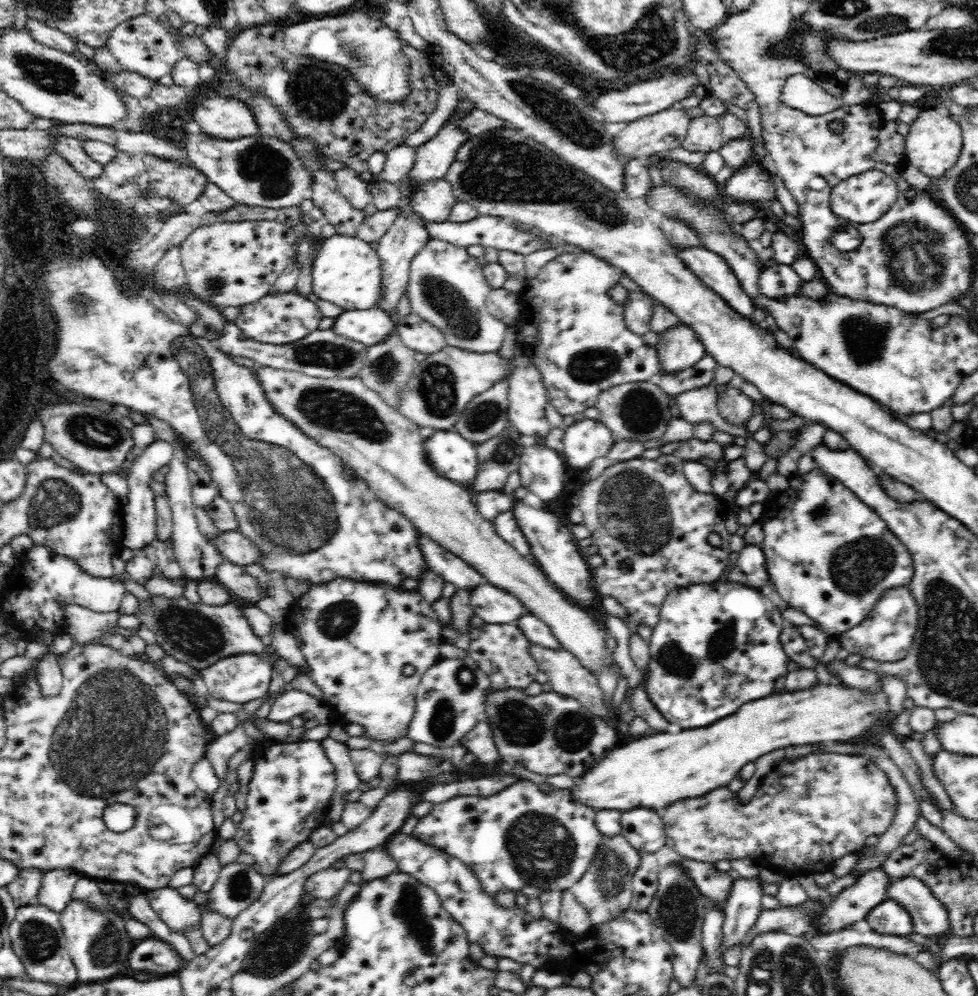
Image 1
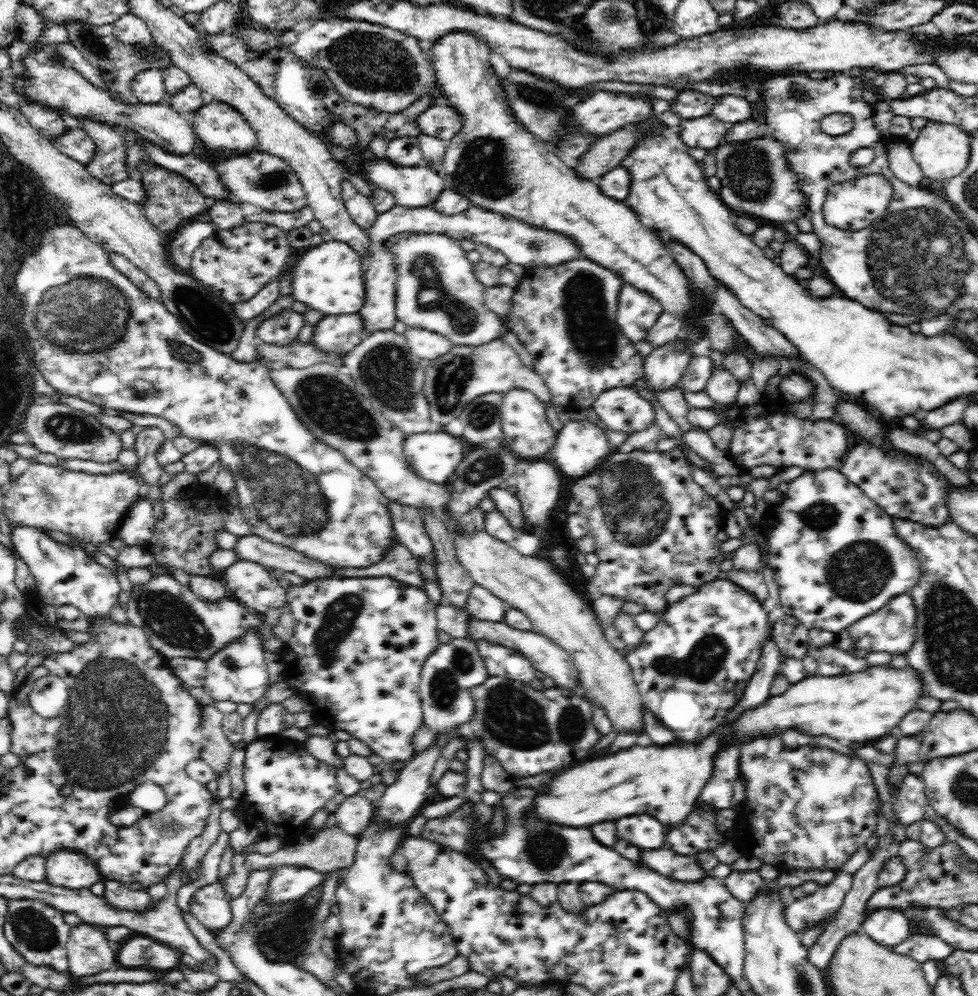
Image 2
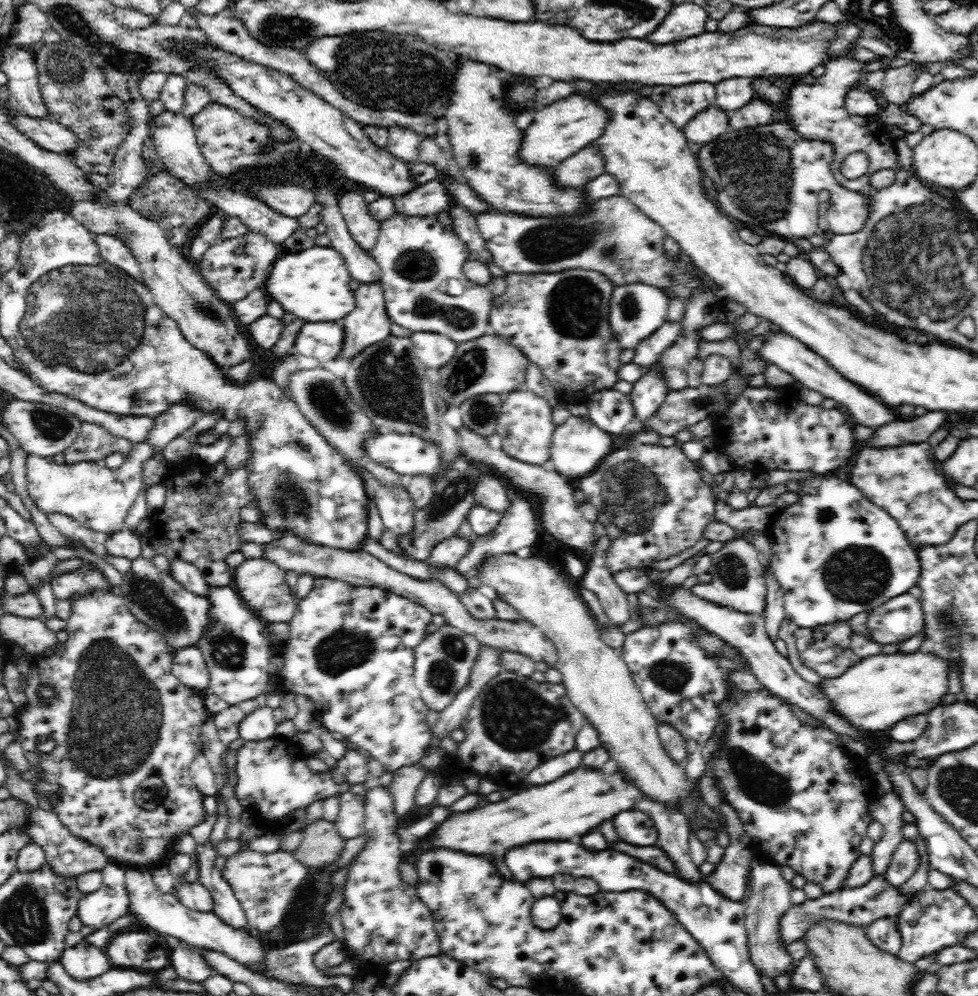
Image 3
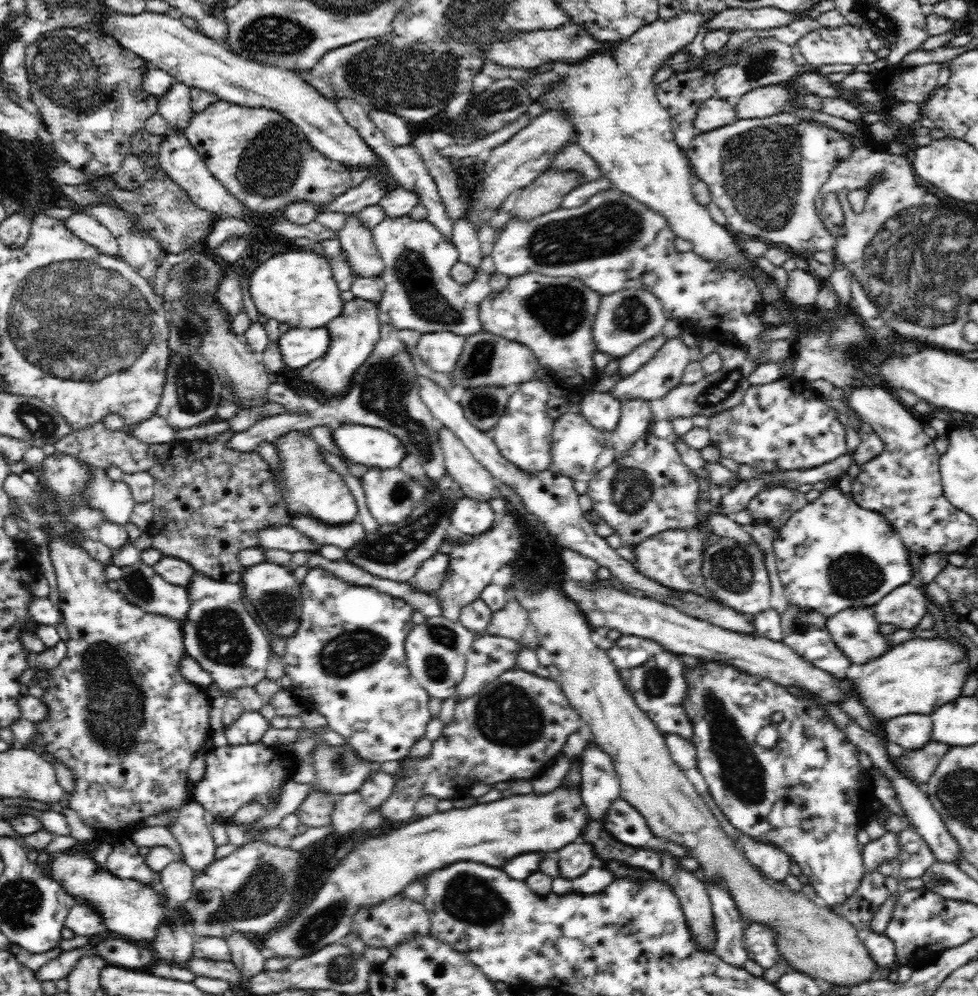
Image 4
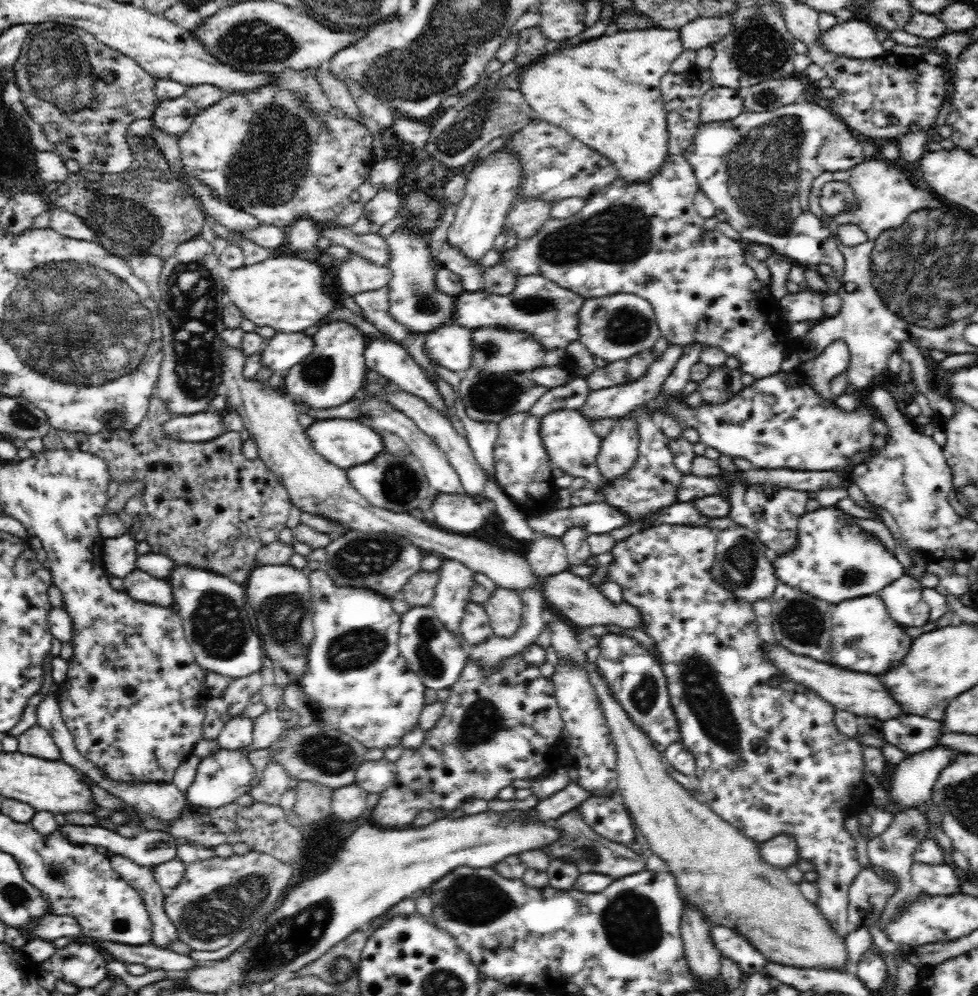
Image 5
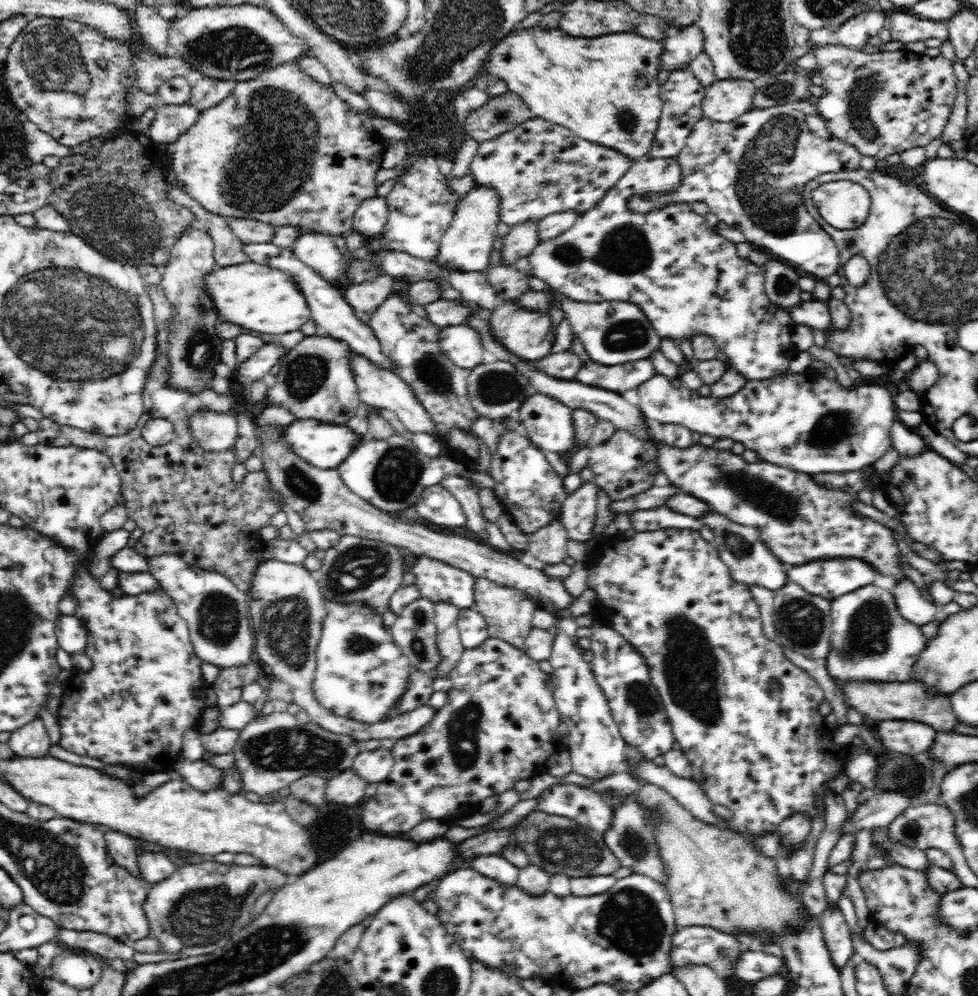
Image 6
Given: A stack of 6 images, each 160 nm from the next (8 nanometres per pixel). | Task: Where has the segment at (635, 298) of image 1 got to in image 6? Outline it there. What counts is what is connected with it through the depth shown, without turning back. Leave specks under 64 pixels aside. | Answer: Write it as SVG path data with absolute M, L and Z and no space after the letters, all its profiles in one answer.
M553 290L553 294L562 304L573 334L582 341L590 360L603 365L615 365L648 359L654 351L659 351L663 339L638 305L620 301L576 302L557 290Z

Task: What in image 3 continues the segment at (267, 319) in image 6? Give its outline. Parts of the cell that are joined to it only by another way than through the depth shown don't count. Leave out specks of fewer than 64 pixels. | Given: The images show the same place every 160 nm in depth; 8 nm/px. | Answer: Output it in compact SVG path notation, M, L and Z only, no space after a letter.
M314 244L312 248L297 251L296 253L282 252L282 257L274 262L270 275L261 288L268 295L268 302L278 302L284 312L294 314L298 319L304 319L305 323L332 322L340 321L349 312L354 310L354 293L348 287L350 282L349 271L339 252L331 247L323 248Z

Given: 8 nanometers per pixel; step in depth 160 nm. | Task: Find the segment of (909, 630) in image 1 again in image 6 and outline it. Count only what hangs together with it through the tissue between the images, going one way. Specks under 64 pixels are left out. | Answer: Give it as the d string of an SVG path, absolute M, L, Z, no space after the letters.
M909 578L901 580L893 589L895 603L899 613L910 622L922 626L934 619L940 608L925 598L916 585Z

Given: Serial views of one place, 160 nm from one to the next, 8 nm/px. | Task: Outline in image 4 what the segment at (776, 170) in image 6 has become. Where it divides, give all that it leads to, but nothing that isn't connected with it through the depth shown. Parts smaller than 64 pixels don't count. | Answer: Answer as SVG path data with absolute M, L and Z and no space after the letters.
M785 110L764 118L738 119L734 124L702 132L690 141L684 151L695 179L707 184L712 203L724 213L731 232L760 238L761 241L770 240L774 242L773 246L786 246L794 252L794 256L806 254L809 257L816 251L832 255L834 270L830 282L840 302L848 305L852 300L851 272L835 253L836 238L825 228L823 218L815 208L815 197L834 168L849 158L854 142L850 136L816 119L802 119Z

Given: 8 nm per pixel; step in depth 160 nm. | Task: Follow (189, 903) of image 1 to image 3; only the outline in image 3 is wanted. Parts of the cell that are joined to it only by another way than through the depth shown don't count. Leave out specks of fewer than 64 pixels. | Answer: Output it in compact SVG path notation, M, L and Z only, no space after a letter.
M109 861L101 871L102 886L96 892L83 894L76 910L82 926L89 926L93 930L108 927L126 915L130 902L125 885L126 868Z

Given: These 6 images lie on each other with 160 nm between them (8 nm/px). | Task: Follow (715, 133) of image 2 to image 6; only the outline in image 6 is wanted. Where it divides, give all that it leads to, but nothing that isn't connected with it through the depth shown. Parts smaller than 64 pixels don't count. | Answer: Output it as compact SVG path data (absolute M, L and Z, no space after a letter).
M717 80L706 88L701 106L703 116L716 122L732 122L753 108L756 89L752 80Z

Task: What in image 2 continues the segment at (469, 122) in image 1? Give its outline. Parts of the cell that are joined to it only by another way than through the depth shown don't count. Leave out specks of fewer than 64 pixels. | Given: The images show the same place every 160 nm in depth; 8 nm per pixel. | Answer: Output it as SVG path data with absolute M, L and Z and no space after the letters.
M435 103L416 116L419 134L437 138L443 145L460 130L460 115L448 104Z

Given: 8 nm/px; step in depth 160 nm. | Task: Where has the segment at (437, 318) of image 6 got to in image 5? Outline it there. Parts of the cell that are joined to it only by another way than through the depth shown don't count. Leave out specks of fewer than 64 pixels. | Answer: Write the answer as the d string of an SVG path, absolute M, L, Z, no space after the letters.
M541 275L519 276L514 290L506 296L488 291L466 292L454 297L452 304L452 322L468 329L480 329L486 326L514 329L530 333L547 350L564 348L569 342L579 341L578 306L584 299L576 293L558 286L552 280Z

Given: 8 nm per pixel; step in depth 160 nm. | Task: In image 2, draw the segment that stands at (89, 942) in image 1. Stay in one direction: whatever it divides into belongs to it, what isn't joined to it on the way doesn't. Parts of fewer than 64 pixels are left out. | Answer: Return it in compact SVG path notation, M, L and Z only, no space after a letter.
M82 923L70 929L67 940L69 971L74 977L92 976L123 966L117 960L117 945L108 943L104 928Z

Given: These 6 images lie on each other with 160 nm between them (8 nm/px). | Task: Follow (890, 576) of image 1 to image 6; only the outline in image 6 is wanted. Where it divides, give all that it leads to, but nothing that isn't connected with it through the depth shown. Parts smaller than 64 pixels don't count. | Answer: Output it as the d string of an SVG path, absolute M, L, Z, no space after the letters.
M826 559L825 561L815 560L808 564L788 567L787 577L788 581L799 584L811 595L831 601L862 586L874 584L876 571L874 571L874 567L870 567L868 563L860 559Z

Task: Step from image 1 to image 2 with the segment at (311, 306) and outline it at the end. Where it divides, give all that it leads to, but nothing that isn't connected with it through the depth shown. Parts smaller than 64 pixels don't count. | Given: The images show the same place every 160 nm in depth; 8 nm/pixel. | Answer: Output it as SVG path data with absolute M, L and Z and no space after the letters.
M284 310L264 320L256 330L256 336L270 346L288 346L297 338L300 329L306 323L302 313Z

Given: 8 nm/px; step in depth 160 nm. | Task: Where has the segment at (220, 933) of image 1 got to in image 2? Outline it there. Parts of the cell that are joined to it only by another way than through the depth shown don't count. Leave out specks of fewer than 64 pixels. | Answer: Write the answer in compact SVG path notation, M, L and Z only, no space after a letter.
M218 881L194 892L189 902L189 912L209 930L228 926L234 914L233 903Z

